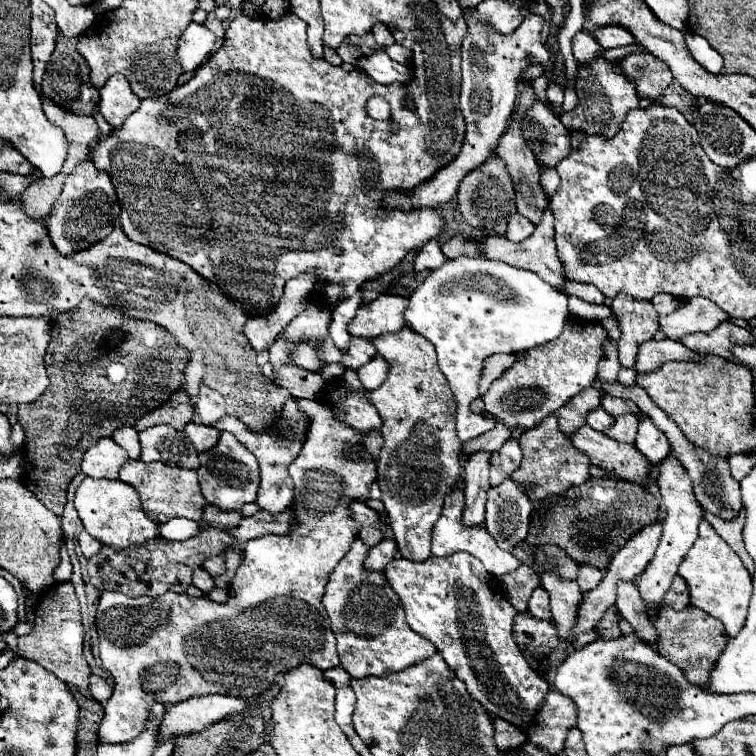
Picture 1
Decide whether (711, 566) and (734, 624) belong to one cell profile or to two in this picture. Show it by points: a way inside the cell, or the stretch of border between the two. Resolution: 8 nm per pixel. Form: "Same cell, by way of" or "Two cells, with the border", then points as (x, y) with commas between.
Same cell, by way of (719, 572)

